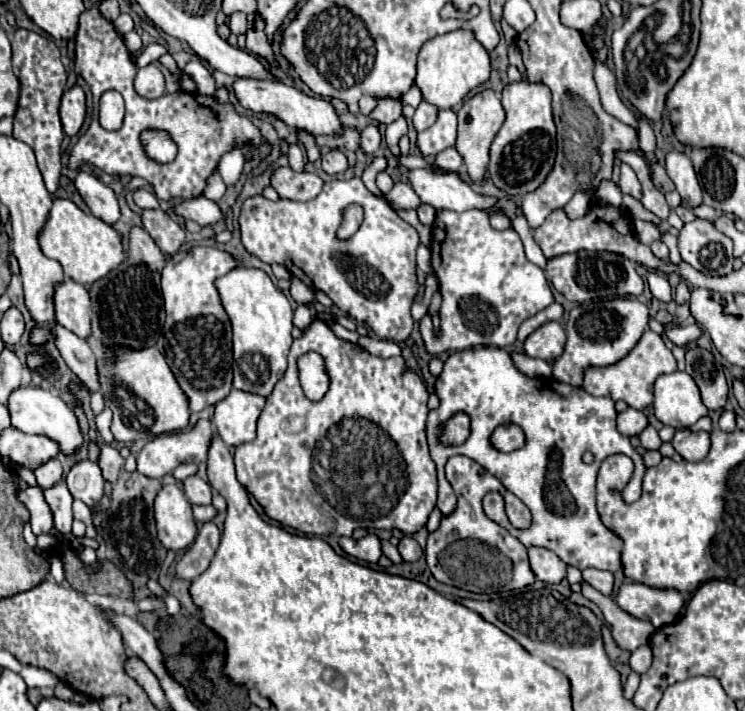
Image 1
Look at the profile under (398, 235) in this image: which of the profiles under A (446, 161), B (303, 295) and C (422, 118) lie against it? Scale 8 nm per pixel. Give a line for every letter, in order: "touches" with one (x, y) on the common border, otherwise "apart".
A: apart
B: touches (303, 282)
C: apart

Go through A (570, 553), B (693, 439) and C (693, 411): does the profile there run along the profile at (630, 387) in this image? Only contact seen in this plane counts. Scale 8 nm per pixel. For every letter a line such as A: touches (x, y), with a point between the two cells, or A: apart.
A: touches (598, 396)
B: apart
C: touches (654, 382)

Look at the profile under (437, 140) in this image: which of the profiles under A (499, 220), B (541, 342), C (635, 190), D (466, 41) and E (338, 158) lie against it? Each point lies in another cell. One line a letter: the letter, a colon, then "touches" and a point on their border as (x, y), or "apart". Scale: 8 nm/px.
A: apart
B: apart
C: apart
D: touches (446, 108)
E: apart

